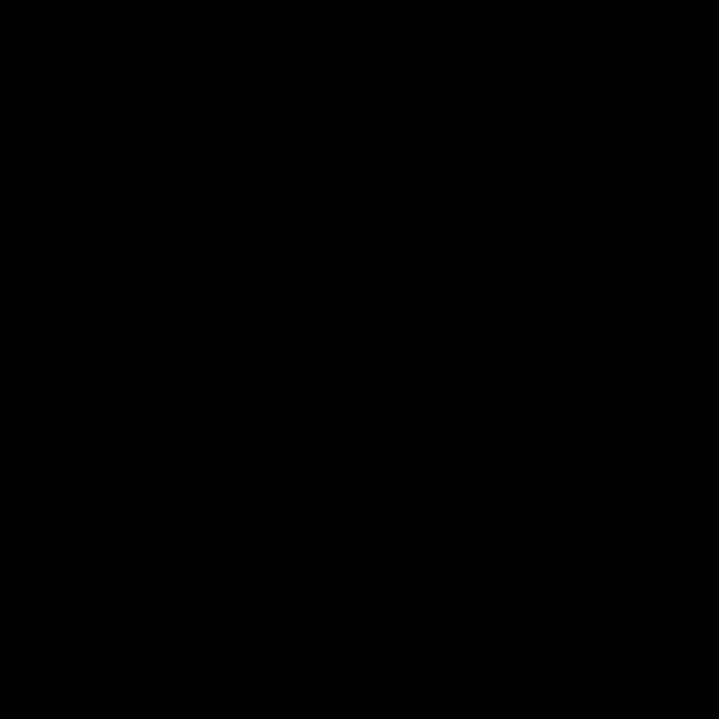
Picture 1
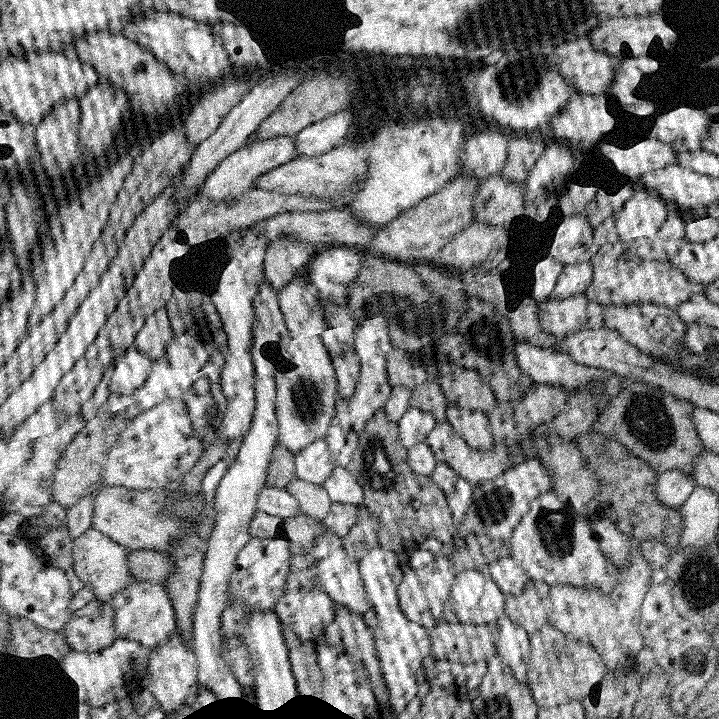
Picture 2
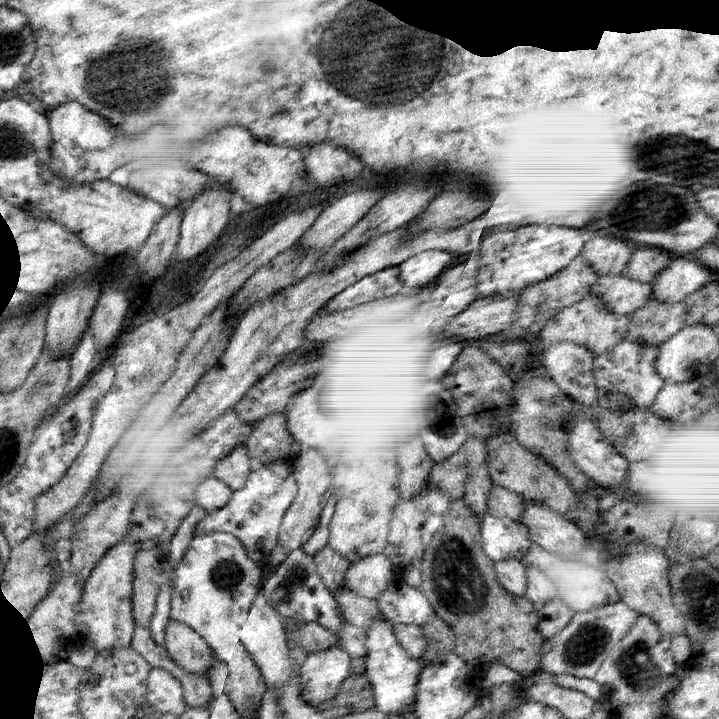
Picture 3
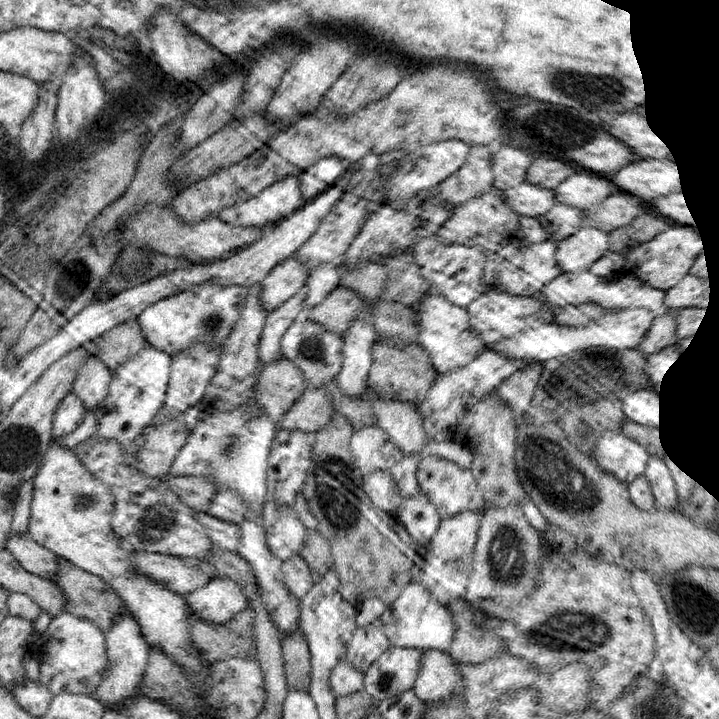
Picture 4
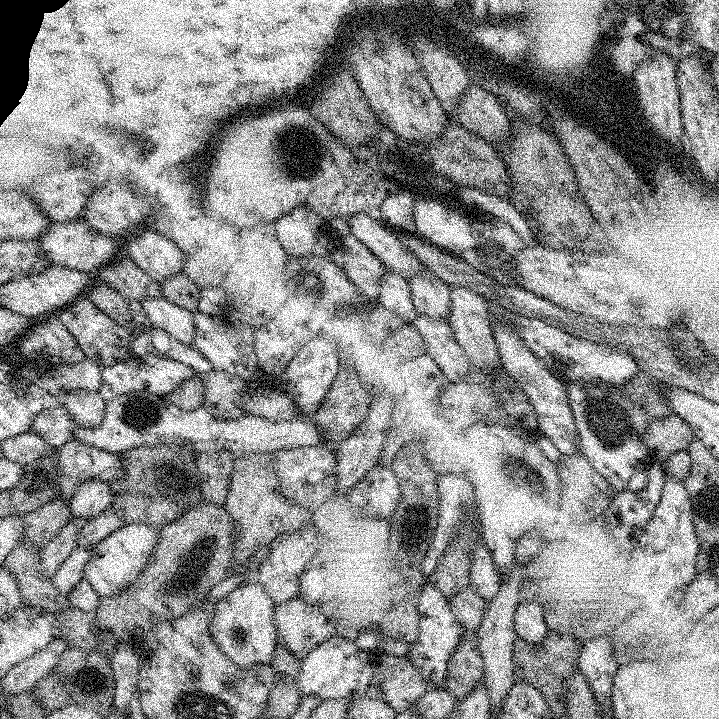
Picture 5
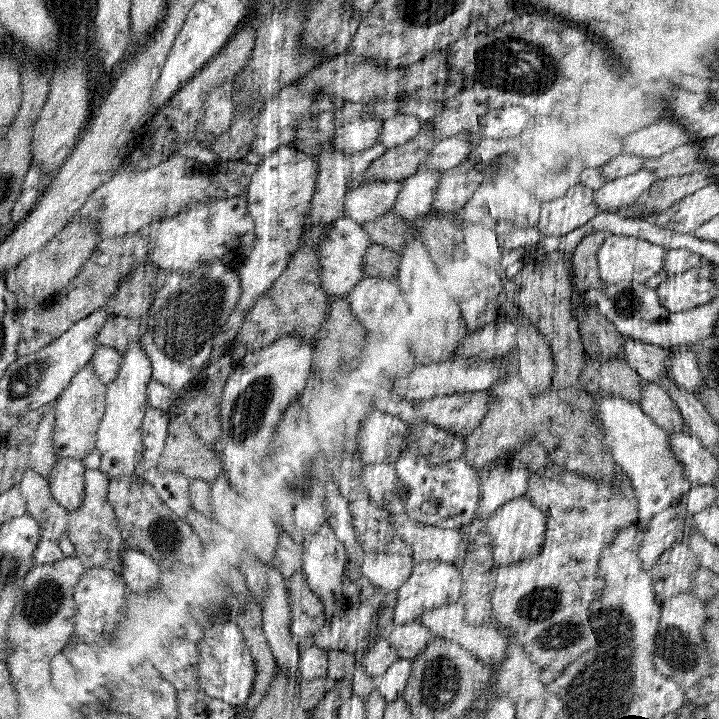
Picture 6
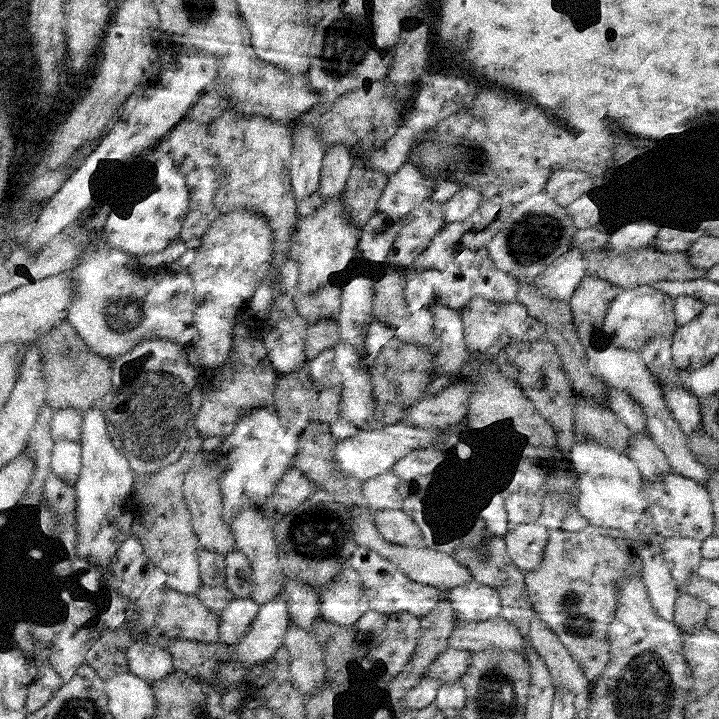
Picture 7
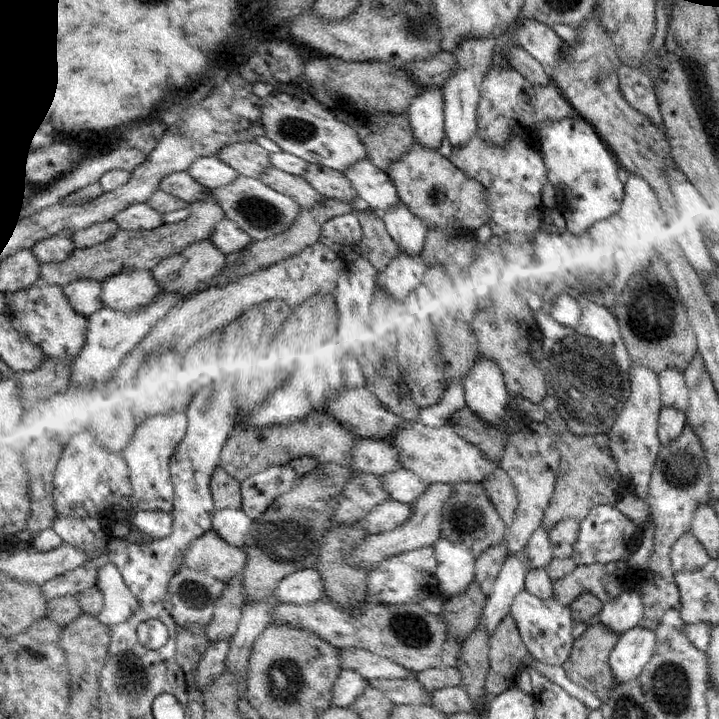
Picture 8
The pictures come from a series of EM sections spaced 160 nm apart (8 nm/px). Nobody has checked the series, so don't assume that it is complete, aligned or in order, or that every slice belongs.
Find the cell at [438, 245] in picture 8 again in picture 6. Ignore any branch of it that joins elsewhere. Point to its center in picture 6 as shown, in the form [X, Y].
[389, 233]

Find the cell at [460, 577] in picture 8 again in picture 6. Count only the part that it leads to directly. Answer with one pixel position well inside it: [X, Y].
[324, 561]

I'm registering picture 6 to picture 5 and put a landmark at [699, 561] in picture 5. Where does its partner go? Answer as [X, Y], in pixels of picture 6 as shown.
[91, 463]

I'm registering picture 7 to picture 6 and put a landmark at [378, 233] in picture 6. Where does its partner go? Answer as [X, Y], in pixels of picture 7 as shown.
[323, 317]

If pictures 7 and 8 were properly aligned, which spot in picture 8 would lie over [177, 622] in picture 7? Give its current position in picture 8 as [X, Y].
[583, 589]

